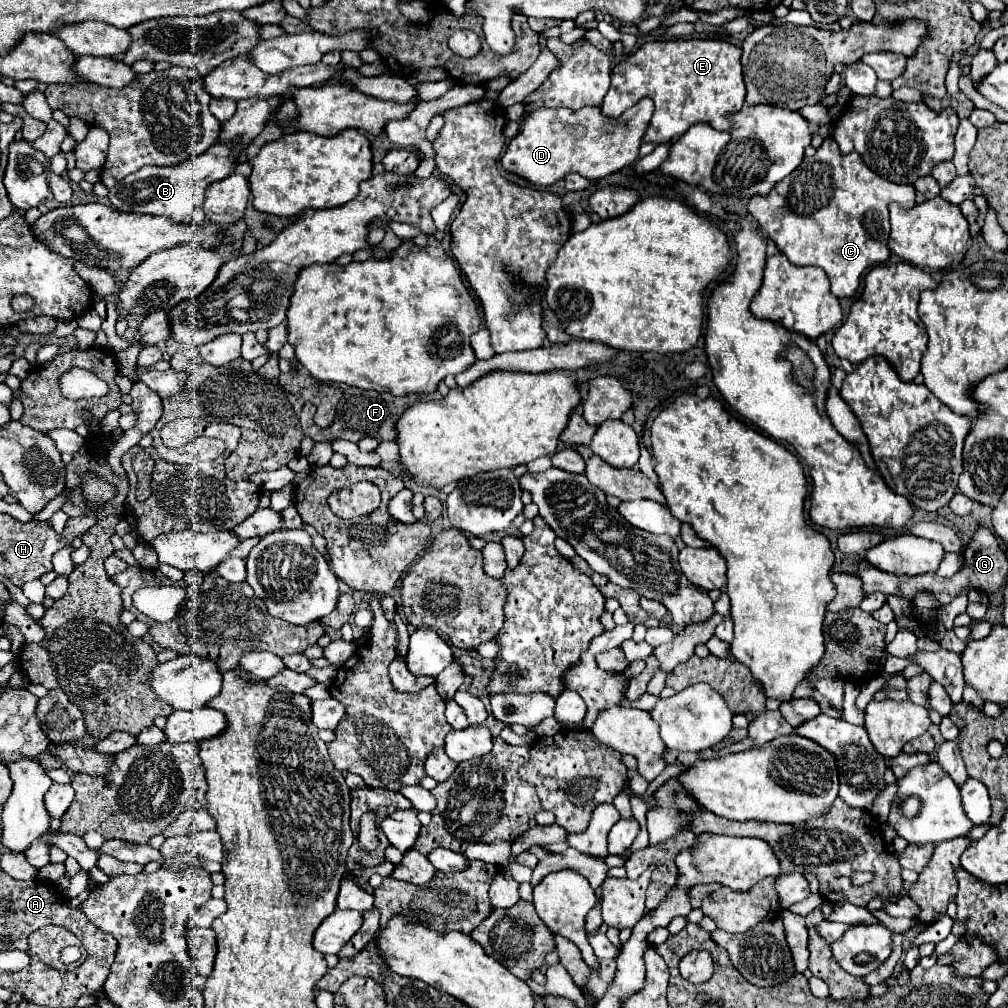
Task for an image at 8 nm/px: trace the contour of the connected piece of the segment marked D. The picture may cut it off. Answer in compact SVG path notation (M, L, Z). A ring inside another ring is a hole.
M644 98L620 118L604 118L598 106L584 106L580 110L568 108L536 108L526 112L518 134L508 142L500 158L504 170L524 178L534 186L552 186L566 174L580 174L596 180L630 166L638 158L638 148L652 118L652 100Z

